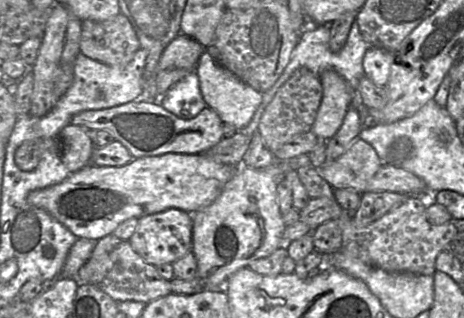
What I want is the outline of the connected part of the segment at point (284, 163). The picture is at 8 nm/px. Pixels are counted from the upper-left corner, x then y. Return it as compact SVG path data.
M302 154L289 159L274 159L274 162L264 168L252 168L241 165L235 168L234 176L226 183L218 197L208 206L198 210L193 218L192 252L197 261L197 277L203 283L205 290L224 291L224 283L236 271L247 267L253 260L272 254L280 247L288 248L283 240L286 225L280 211L277 187L292 170L300 167L310 167L308 154Z

